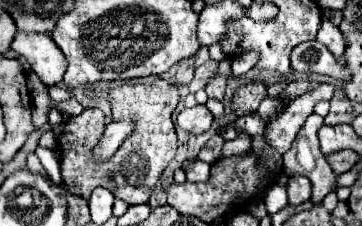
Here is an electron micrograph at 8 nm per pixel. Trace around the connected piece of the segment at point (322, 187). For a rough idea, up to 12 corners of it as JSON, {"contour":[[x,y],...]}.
{"contour":[[310,114],[290,150],[284,174],[312,182],[312,204],[332,192],[336,174],[318,144],[324,118]]}

